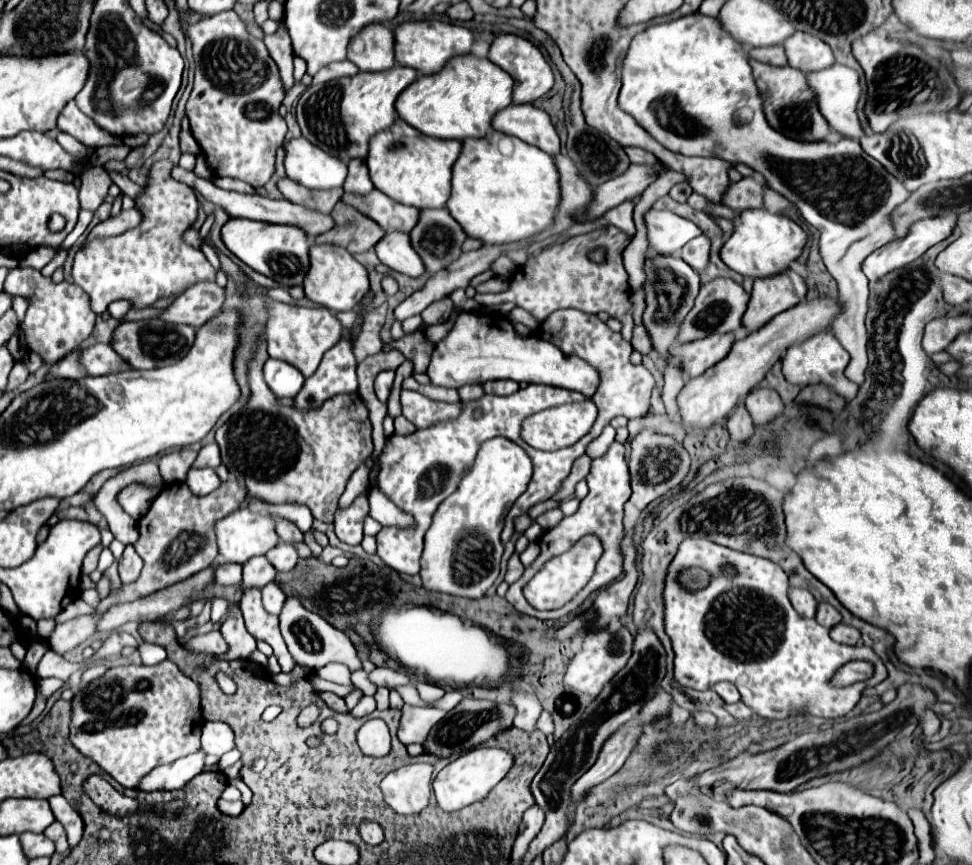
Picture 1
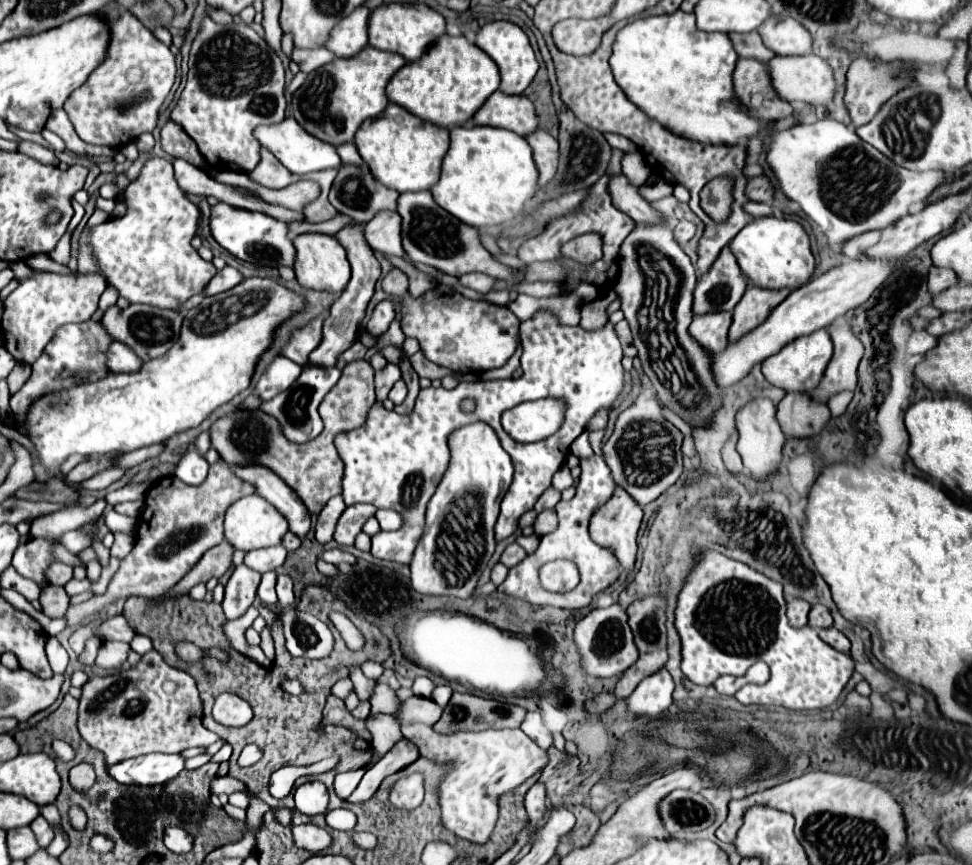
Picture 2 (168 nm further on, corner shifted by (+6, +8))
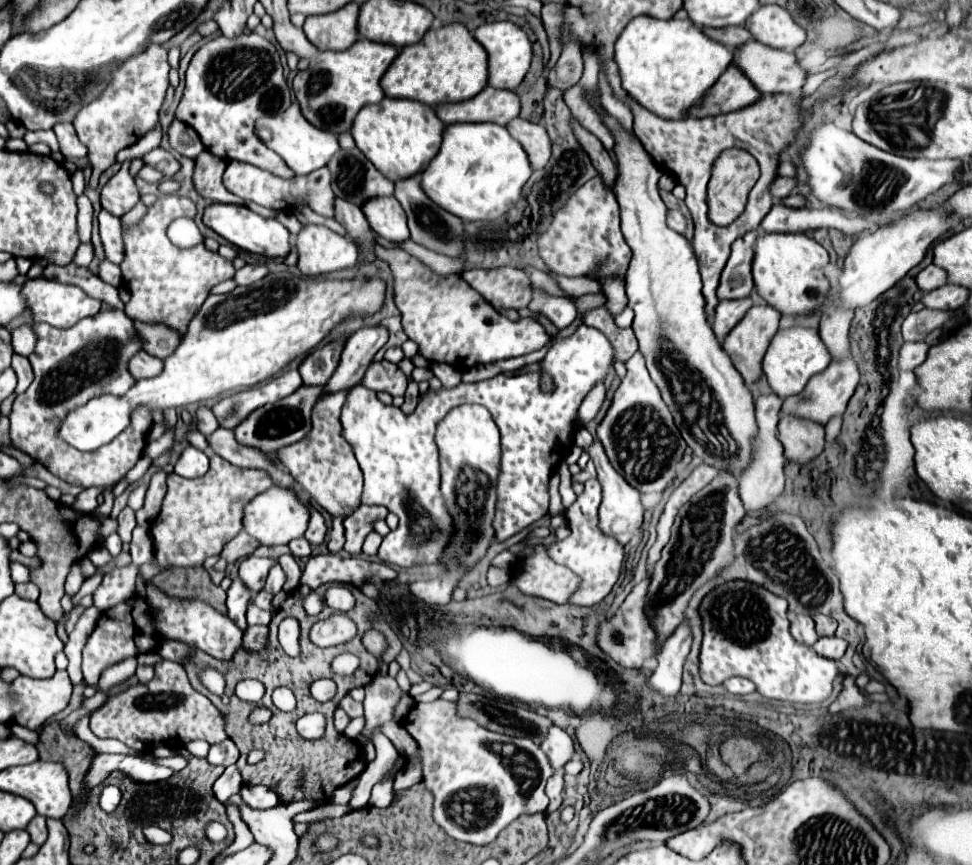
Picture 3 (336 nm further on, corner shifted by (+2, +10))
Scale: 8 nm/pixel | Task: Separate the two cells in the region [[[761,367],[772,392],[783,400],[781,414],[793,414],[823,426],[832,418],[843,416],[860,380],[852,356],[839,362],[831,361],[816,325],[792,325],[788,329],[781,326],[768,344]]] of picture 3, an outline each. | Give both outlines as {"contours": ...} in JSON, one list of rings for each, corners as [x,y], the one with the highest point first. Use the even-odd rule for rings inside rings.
{"contours":[[[[792,325],[788,329],[784,329],[784,326],[781,326],[776,335],[772,337],[763,357],[761,367],[763,376],[767,379],[772,392],[780,400],[783,400],[786,397],[790,397],[790,395],[801,393],[806,388],[806,384],[809,384],[809,379],[812,376],[817,376],[817,373],[822,373],[830,362],[829,350],[822,343],[818,326],[800,327],[800,325]]],[[[852,356],[843,358],[843,361],[831,361],[822,373],[812,376],[806,388],[797,395],[790,395],[783,399],[781,414],[793,414],[795,417],[805,418],[807,421],[818,422],[826,426],[834,417],[843,416],[850,398],[857,389],[860,374]]]]}

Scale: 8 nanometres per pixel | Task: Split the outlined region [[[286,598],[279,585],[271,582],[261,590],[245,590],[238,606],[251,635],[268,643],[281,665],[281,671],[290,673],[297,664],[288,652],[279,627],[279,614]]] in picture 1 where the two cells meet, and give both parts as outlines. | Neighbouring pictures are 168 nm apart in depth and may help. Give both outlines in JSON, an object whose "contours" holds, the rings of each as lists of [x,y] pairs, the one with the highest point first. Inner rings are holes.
{"contours":[[[[276,582],[267,583],[263,589],[261,589],[261,601],[263,601],[263,607],[266,608],[268,613],[279,616],[287,596]]],[[[245,590],[238,606],[242,610],[246,628],[251,635],[256,640],[265,641],[272,647],[273,655],[278,659],[278,664],[281,665],[281,671],[286,673],[293,671],[297,664],[293,661],[286,642],[282,638],[279,616],[268,613],[263,607],[261,590]]]]}

